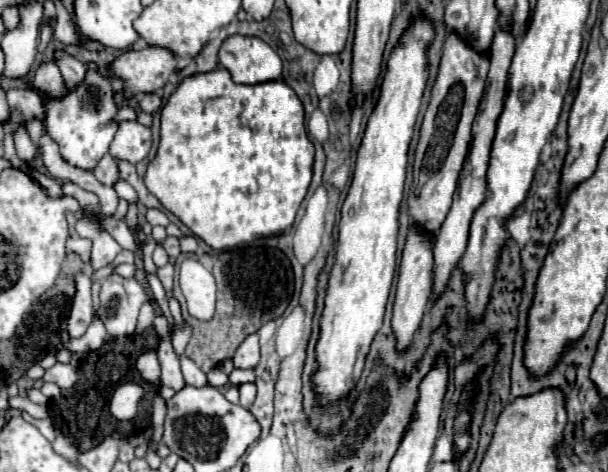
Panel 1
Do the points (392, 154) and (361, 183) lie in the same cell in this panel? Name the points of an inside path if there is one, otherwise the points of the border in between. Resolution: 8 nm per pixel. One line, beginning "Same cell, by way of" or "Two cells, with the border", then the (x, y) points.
Same cell, by way of (360, 181)

